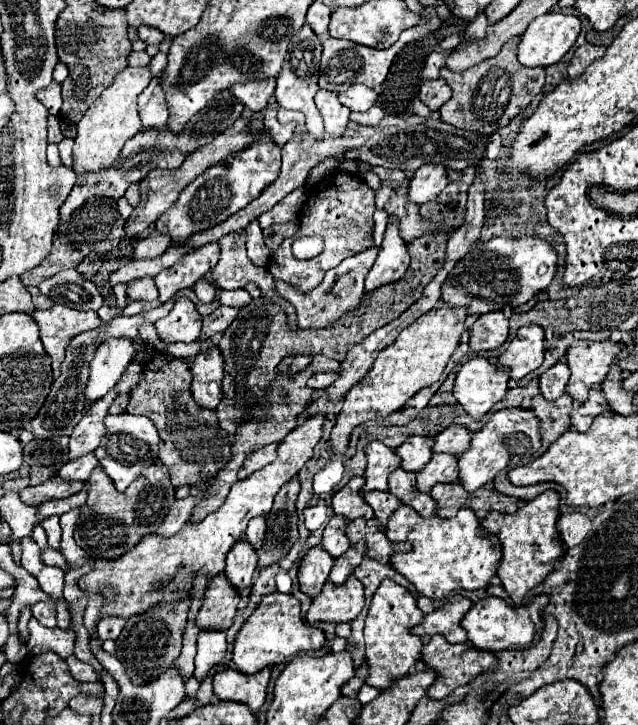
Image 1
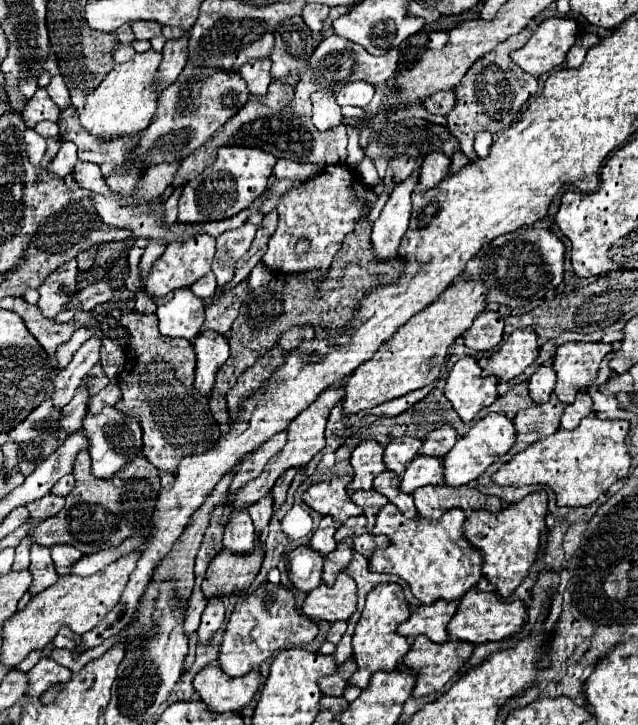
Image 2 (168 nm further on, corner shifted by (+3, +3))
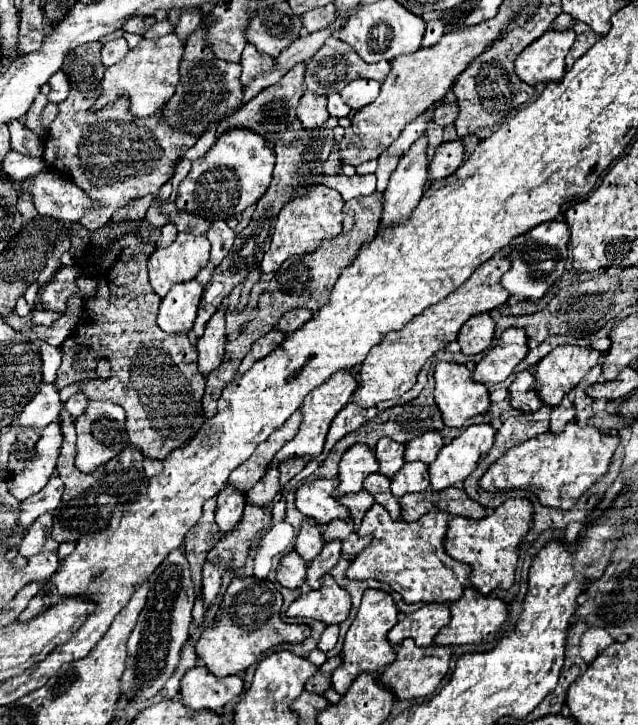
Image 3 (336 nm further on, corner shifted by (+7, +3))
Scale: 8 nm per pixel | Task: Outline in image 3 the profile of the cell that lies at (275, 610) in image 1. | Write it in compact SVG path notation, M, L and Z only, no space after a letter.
M233 578L225 598L221 602L215 624L207 628L195 644L199 658L205 662L207 670L215 676L231 676L245 672L253 662L257 662L265 650L287 644L303 642L311 628L307 624L287 624L281 620L283 596L269 580L251 578Z

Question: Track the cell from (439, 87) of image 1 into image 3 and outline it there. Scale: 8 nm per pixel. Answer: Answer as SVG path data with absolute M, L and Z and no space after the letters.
M445 102L445 106L437 106L437 110L433 112L433 122L437 122L439 126L447 126L453 124L457 118L459 106L455 102Z

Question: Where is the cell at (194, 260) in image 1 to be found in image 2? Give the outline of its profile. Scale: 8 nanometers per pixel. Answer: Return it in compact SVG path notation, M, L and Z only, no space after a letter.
M193 236L187 238L185 242L169 242L165 254L151 266L145 290L151 296L167 296L173 290L187 288L211 270L213 256L215 256L215 238L211 236Z

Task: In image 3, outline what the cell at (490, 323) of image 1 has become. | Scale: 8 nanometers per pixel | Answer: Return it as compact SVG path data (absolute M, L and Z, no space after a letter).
M487 312L471 316L463 324L459 338L457 338L461 352L463 354L479 354L479 352L487 350L491 346L493 332L495 332L495 322Z

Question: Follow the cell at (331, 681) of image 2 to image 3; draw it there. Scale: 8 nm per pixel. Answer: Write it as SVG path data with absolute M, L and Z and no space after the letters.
M327 660L325 666L319 668L319 672L305 682L305 690L313 692L313 694L325 694L331 688L331 672L333 672L331 660Z

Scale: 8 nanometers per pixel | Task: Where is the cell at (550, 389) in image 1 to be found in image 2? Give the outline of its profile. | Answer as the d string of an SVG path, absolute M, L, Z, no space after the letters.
M541 366L527 382L529 396L535 404L545 404L553 394L553 386L555 386L555 372L551 370L551 366Z

